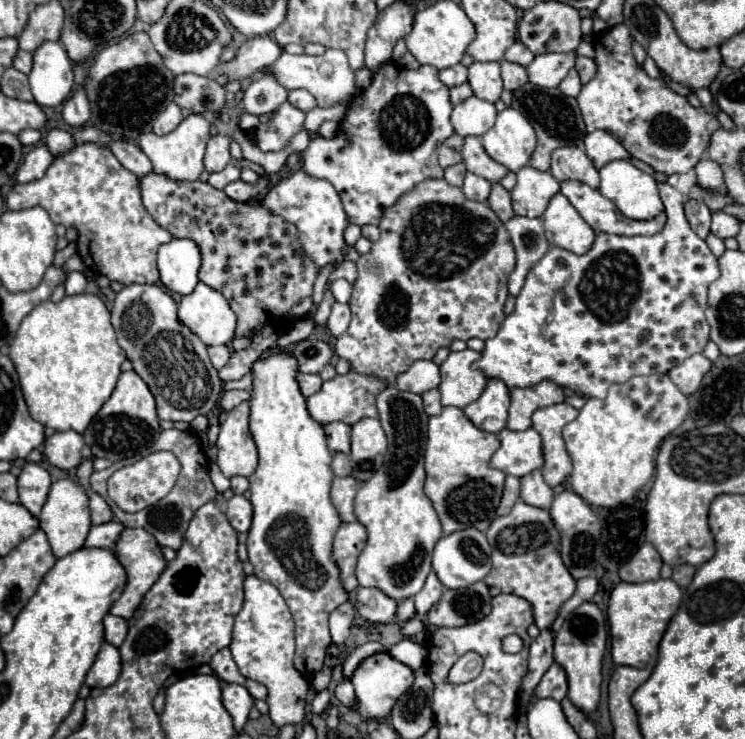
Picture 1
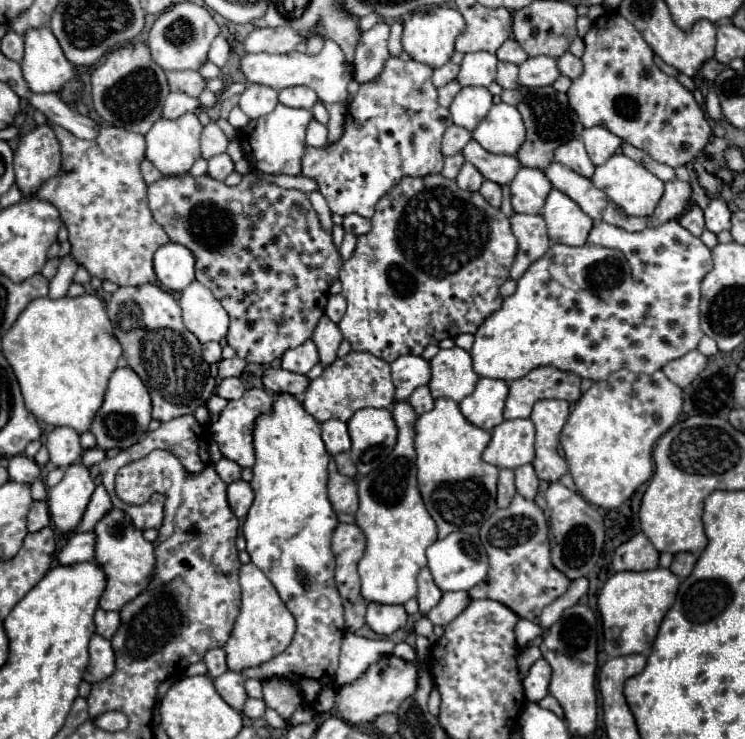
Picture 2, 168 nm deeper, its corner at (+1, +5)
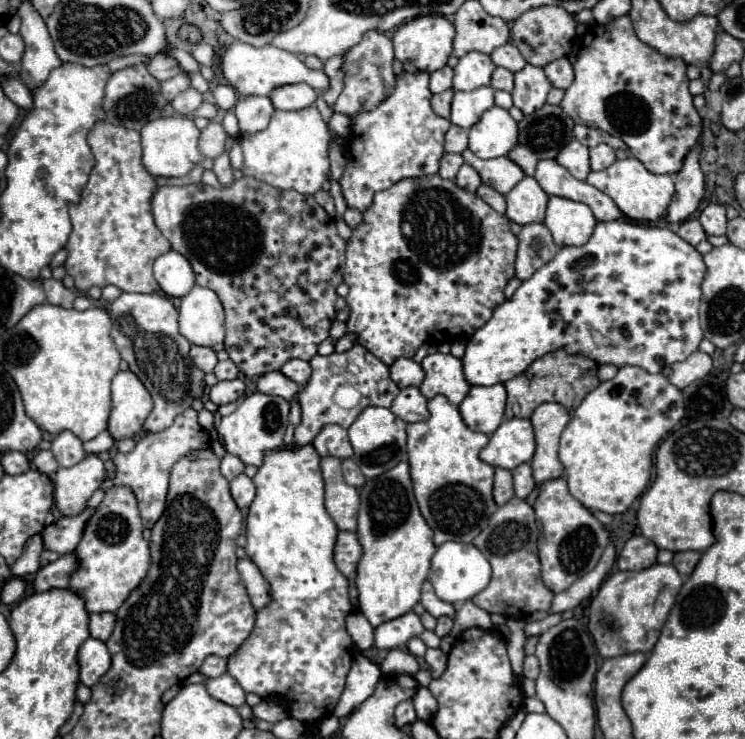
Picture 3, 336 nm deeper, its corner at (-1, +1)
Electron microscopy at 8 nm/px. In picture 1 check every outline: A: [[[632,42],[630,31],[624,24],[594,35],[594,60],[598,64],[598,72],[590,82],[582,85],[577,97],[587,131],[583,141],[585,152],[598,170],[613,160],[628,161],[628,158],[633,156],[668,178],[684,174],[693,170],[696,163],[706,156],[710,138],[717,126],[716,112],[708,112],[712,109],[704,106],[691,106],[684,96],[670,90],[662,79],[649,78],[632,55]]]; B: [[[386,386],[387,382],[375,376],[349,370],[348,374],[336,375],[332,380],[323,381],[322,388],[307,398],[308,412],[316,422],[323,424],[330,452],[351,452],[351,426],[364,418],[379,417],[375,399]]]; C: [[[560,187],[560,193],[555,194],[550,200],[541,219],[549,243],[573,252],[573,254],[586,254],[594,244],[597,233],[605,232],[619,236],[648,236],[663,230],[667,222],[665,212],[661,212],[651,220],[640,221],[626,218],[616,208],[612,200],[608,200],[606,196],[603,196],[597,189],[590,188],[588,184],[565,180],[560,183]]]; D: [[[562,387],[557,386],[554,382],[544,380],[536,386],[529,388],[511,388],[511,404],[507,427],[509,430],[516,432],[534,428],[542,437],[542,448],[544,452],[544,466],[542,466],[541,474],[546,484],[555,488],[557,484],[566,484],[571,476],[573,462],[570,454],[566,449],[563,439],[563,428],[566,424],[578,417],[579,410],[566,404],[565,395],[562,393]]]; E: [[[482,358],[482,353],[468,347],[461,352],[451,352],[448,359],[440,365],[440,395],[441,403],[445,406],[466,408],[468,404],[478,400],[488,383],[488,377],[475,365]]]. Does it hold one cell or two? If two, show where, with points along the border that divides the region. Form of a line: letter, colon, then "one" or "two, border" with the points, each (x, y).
A: two, border (587, 133), (594, 129), (604, 129), (611, 133), (631, 155)
B: two, border (323, 425), (330, 421), (339, 420), (350, 426)
C: two, border (560, 193), (577, 213), (596, 233)
D: two, border (563, 402), (539, 407), (531, 415), (532, 426)
E: one

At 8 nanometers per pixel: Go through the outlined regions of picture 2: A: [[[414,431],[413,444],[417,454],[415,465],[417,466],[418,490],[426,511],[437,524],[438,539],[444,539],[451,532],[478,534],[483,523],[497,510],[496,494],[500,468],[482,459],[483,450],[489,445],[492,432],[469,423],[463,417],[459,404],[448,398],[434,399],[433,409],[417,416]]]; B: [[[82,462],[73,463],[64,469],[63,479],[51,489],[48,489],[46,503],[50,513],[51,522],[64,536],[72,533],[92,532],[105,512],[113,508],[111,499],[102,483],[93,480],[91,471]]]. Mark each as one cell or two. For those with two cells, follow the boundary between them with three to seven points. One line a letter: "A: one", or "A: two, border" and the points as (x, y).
A: one
B: two, border (97, 482), (86, 507), (73, 532)

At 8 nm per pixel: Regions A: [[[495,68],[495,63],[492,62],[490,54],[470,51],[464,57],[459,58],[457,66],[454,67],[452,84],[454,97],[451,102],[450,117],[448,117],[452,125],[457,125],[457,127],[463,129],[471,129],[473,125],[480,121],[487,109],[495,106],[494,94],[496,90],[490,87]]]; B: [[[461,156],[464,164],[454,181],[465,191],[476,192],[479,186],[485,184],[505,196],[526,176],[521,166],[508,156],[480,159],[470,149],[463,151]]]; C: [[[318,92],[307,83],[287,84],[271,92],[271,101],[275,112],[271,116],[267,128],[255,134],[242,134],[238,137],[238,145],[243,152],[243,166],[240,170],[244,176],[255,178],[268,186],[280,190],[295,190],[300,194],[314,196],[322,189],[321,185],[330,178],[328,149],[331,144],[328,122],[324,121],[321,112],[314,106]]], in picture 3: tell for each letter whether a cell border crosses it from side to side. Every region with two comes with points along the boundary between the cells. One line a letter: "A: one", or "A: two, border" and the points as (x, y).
A: two, border (489, 86), (479, 86), (473, 90), (454, 90)
B: two, border (464, 163), (466, 162), (474, 169), (480, 176), (482, 183)
C: two, border (313, 106), (307, 106), (298, 110), (275, 110)

